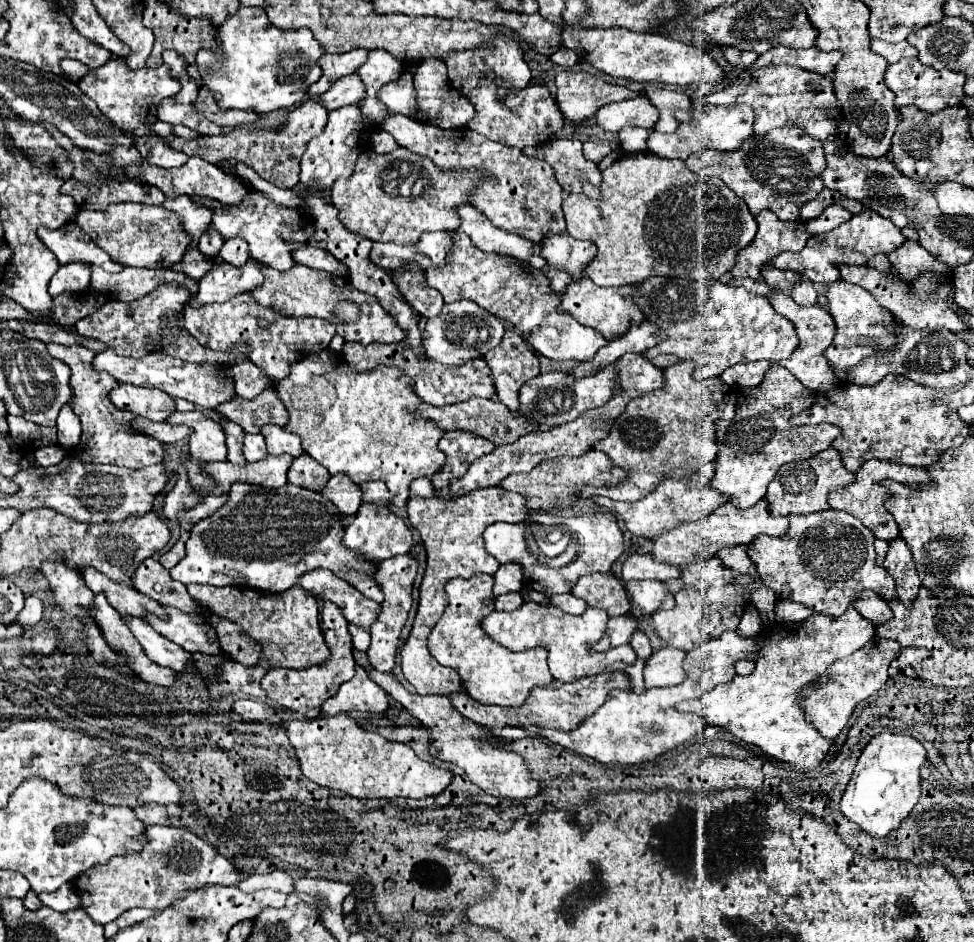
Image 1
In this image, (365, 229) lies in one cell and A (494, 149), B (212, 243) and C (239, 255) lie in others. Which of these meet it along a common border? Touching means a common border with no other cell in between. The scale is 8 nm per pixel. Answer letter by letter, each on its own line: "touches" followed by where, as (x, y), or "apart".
A: touches (443, 170)
B: apart
C: apart

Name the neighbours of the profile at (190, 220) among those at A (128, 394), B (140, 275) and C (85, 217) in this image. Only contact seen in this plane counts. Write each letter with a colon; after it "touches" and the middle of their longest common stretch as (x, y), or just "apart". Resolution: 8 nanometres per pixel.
A: apart
B: apart
C: touches (179, 224)

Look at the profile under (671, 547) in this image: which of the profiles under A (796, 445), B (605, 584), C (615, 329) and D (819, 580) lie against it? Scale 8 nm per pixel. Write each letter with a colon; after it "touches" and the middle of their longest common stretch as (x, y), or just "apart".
A: touches (746, 507)
B: apart
C: apart
D: touches (771, 535)

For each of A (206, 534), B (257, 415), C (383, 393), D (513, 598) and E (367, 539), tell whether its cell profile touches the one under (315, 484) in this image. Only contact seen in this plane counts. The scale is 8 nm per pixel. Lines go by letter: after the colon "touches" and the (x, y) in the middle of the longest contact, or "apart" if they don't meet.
A: touches (303, 487)
B: apart
C: touches (317, 462)
D: apart
E: apart

